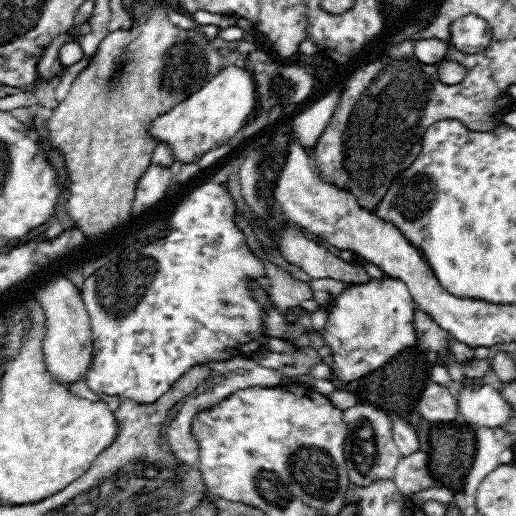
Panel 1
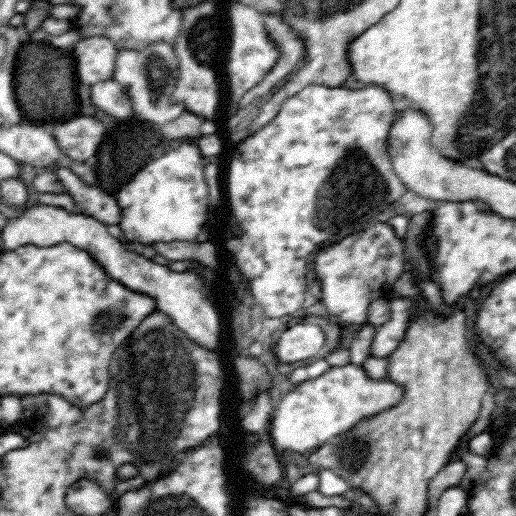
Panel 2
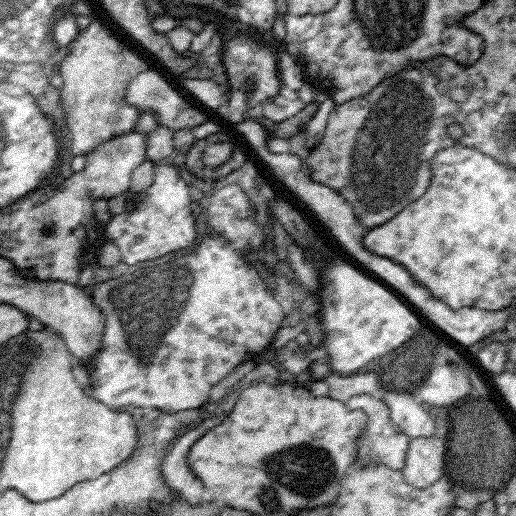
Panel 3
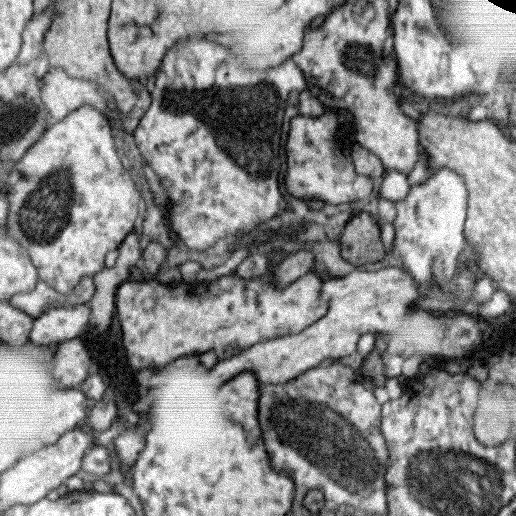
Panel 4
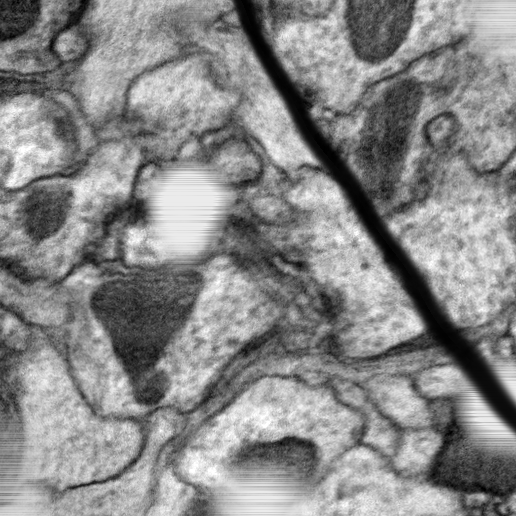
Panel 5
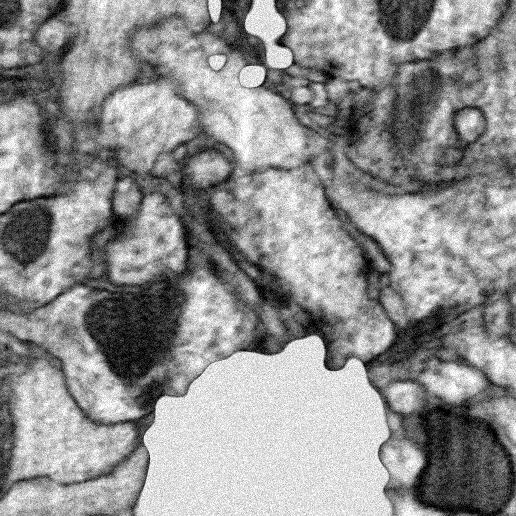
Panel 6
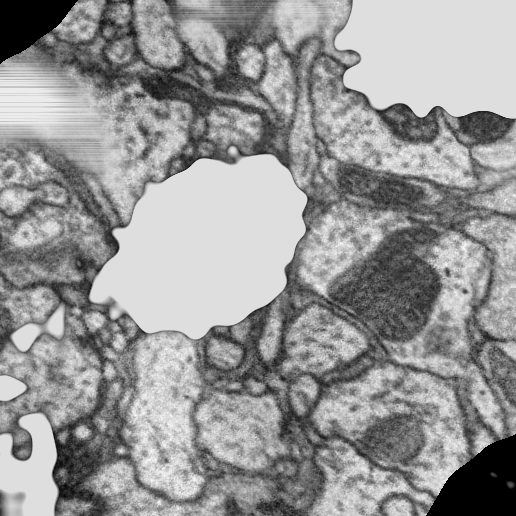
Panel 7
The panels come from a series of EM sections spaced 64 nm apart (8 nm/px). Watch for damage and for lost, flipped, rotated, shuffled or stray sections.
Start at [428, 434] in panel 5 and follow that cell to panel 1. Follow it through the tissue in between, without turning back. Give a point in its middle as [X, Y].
[410, 475]

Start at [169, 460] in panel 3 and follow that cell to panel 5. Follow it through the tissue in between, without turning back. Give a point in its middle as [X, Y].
[168, 515]

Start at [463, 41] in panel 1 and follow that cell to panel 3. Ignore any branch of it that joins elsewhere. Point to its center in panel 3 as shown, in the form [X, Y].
[392, 11]

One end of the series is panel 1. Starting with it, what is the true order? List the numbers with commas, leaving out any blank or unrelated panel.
1, 2, 3, 4, 5, 6, 7

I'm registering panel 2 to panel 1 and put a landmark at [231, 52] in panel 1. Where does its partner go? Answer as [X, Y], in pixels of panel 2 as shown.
[302, 470]

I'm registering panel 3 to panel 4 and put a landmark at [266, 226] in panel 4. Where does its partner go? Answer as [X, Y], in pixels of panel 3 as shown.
[237, 251]

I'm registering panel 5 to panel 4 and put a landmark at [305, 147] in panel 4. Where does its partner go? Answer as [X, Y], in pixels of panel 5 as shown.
[151, 245]

